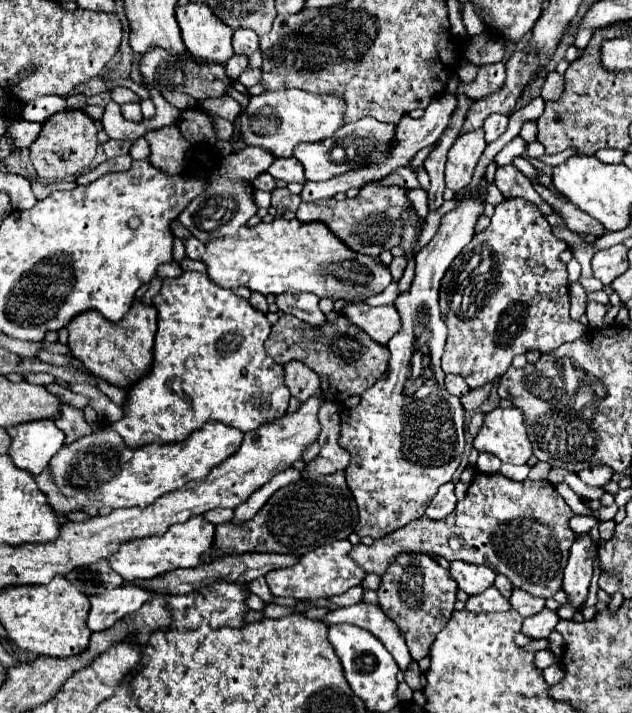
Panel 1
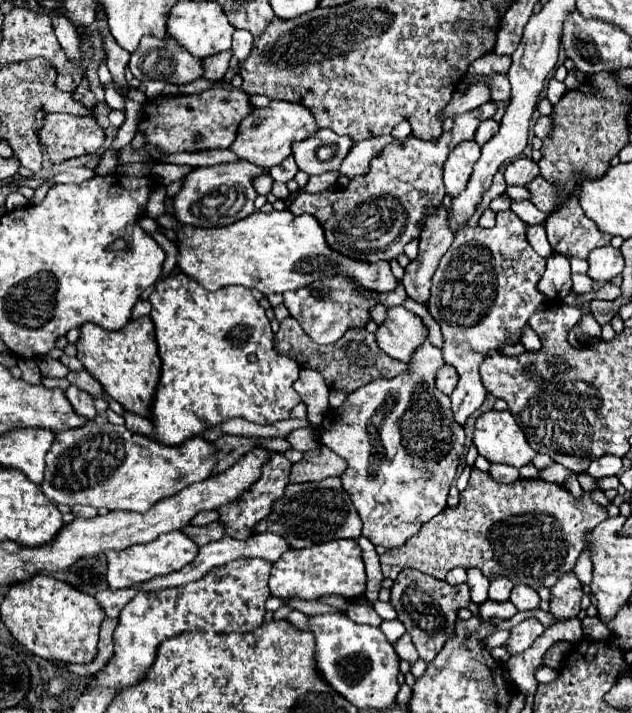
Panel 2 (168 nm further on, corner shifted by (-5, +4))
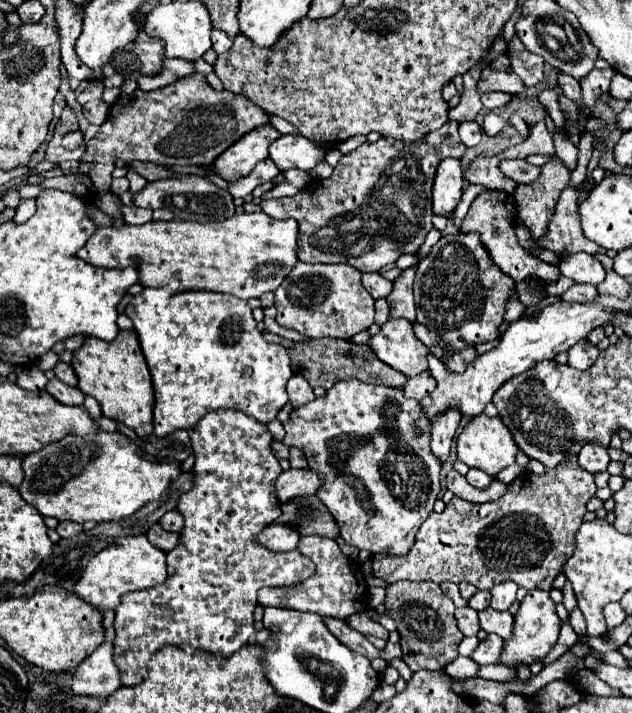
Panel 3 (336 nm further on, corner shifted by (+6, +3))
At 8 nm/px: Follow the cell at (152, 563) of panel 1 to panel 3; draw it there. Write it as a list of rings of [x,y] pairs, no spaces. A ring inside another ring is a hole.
[[[146,534],[124,536],[114,544],[98,552],[80,576],[80,584],[76,584],[76,594],[92,606],[102,606],[114,610],[120,604],[120,596],[132,590],[144,590],[162,584],[168,578],[166,574],[166,552],[154,546]]]

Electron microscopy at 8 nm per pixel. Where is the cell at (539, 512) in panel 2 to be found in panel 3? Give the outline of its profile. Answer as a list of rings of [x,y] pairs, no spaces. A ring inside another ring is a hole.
[[[570,462],[560,464],[556,470],[546,470],[544,476],[536,476],[524,470],[512,484],[508,484],[506,494],[494,502],[474,504],[454,496],[446,504],[446,510],[442,514],[432,514],[428,516],[428,520],[424,520],[424,524],[416,532],[416,542],[406,556],[374,554],[372,574],[388,584],[396,580],[412,580],[412,582],[432,580],[438,584],[450,580],[454,584],[470,582],[478,590],[488,590],[496,584],[512,580],[526,590],[532,588],[552,590],[554,578],[562,572],[562,566],[574,552],[574,534],[584,522],[584,514],[588,512],[586,504],[594,494],[596,494],[594,476]]]

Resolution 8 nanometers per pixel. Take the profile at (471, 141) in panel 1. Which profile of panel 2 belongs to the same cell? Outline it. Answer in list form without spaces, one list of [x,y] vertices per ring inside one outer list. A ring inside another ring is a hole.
[[[463,141],[459,143],[447,157],[445,169],[443,169],[443,181],[449,197],[455,197],[463,191],[467,185],[467,179],[471,177],[473,165],[479,159],[479,145],[475,141]]]

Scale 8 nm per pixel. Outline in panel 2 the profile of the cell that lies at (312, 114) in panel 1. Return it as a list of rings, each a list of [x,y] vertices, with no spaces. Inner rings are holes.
[[[271,101],[265,109],[255,109],[247,119],[243,119],[235,143],[229,147],[239,159],[255,163],[257,167],[271,169],[291,155],[291,143],[311,137],[317,131],[315,117],[299,103]]]

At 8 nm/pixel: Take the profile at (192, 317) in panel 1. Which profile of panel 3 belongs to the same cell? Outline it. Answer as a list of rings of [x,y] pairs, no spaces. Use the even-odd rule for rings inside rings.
[[[144,288],[144,292],[134,296],[134,300],[128,304],[126,314],[134,322],[134,330],[138,334],[138,340],[142,344],[142,352],[146,356],[146,362],[148,362],[148,368],[150,368],[150,374],[152,374],[152,384],[154,384],[154,394],[156,394],[156,404],[154,404],[154,434],[156,436],[168,436],[168,434],[172,434],[180,428],[190,430],[192,426],[196,426],[196,422],[202,416],[206,416],[212,410],[220,410],[220,408],[236,408],[236,410],[252,416],[260,424],[268,424],[268,422],[276,420],[276,414],[288,402],[286,382],[292,378],[288,352],[286,352],[284,346],[270,344],[262,338],[262,332],[256,328],[256,320],[252,318],[252,308],[244,300],[240,300],[232,294],[214,294],[214,292],[204,292],[204,290],[200,290],[200,292],[180,292],[178,296],[170,296],[168,292],[164,292],[164,288]]]

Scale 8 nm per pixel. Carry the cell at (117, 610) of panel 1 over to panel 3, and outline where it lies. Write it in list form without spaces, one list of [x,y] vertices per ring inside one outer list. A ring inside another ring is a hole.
[[[272,524],[256,536],[256,542],[272,552],[290,552],[292,548],[298,546],[298,540],[300,534],[284,524]]]

